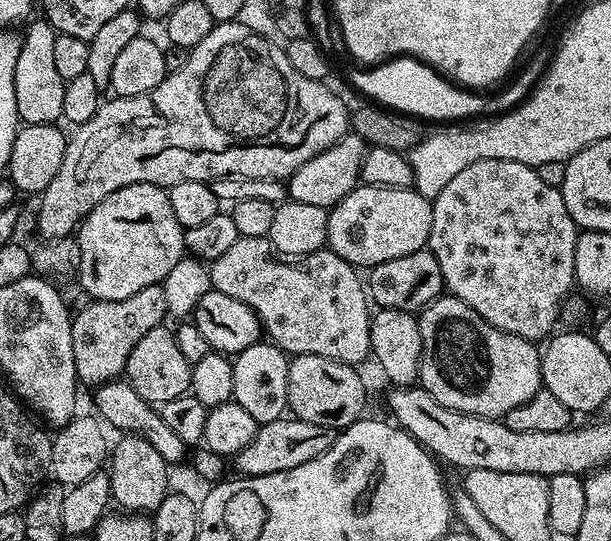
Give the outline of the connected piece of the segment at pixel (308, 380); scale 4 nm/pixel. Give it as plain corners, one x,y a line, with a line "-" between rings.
295,355
289,361
289,384
287,385
289,398
288,410
296,418
311,421
311,425
327,425
334,429
344,429
352,425
357,419
362,418
367,392
363,381
359,381
357,367
328,359
322,355

